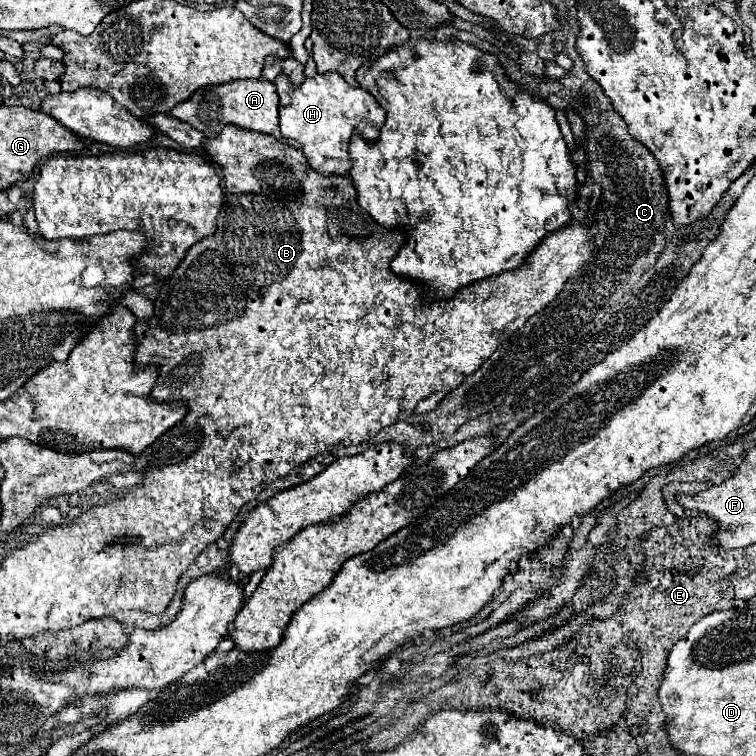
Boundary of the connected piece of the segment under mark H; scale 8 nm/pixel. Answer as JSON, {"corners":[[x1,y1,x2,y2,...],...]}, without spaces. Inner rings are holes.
{"corners":[[338,73,316,75,312,79,306,79,300,87,294,87,286,75,278,75,274,85,280,97,278,115,282,135,300,143,300,149,308,157,312,167,326,177,348,175,352,167,348,145,354,133,370,143,380,135,386,111,370,93,366,93,362,87,348,85]]}

